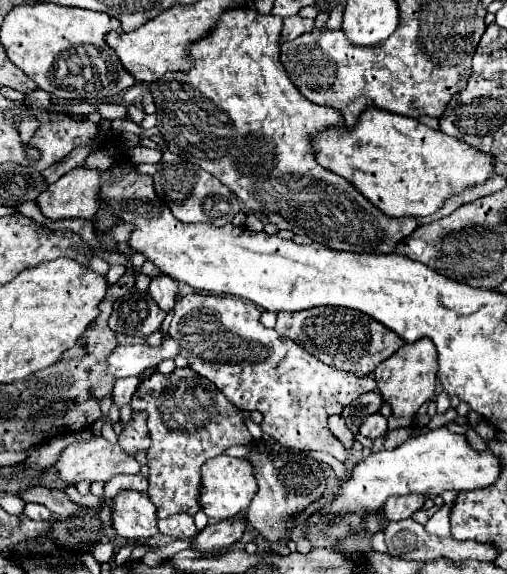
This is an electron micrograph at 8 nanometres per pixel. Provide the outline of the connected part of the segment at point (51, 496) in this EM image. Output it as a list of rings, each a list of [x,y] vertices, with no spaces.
[[[33,485],[33,487],[27,487],[23,493],[19,493],[19,497],[21,497],[23,501],[41,503],[41,505],[45,505],[51,513],[55,513],[55,515],[59,515],[59,517],[69,517],[71,513],[81,515],[81,507],[75,505],[63,491],[53,491],[53,489],[41,487],[41,485]]]

